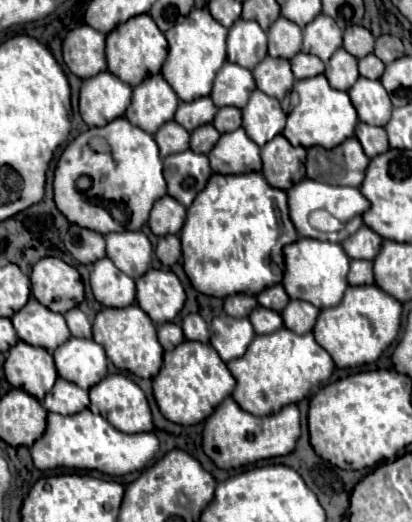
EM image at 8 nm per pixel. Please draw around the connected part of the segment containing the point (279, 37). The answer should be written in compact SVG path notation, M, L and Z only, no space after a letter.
M280 16L268 28L268 54L274 58L294 58L302 50L302 30L288 18Z

